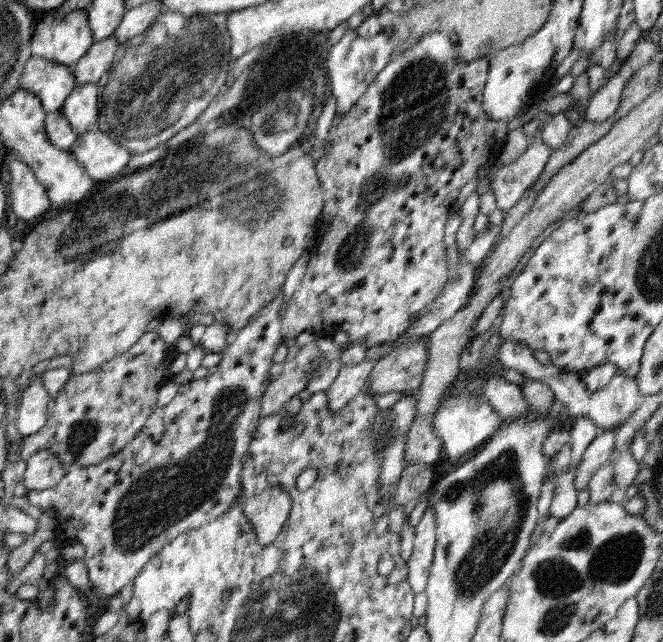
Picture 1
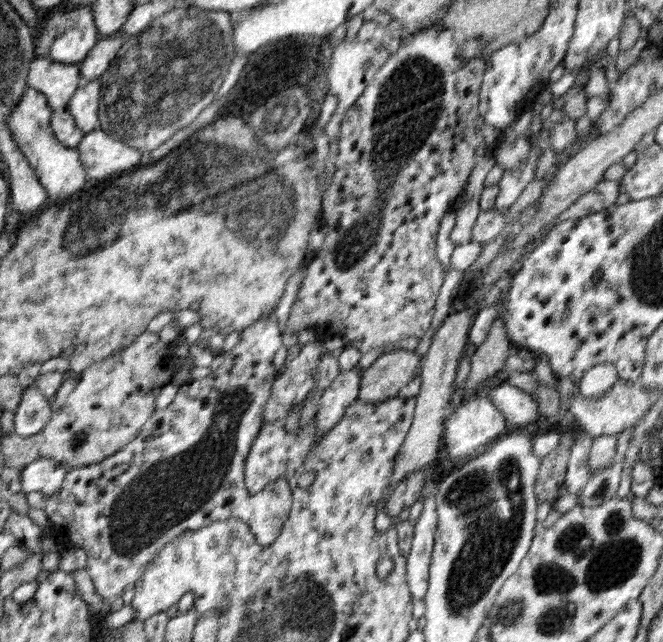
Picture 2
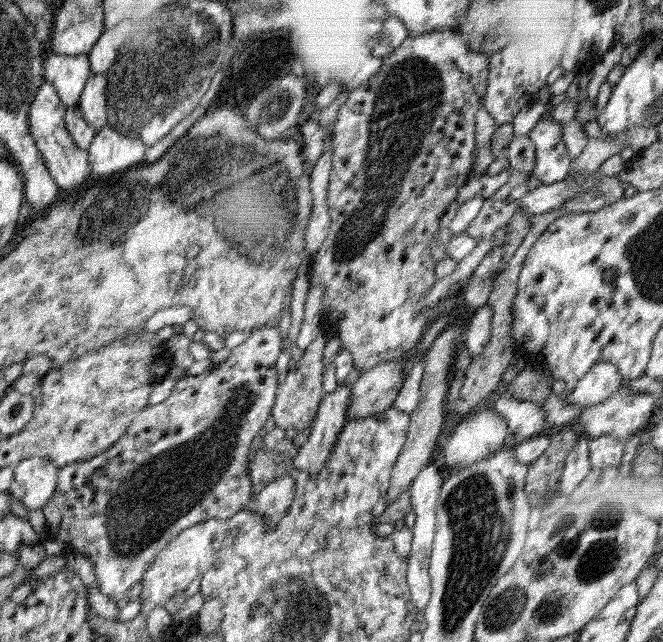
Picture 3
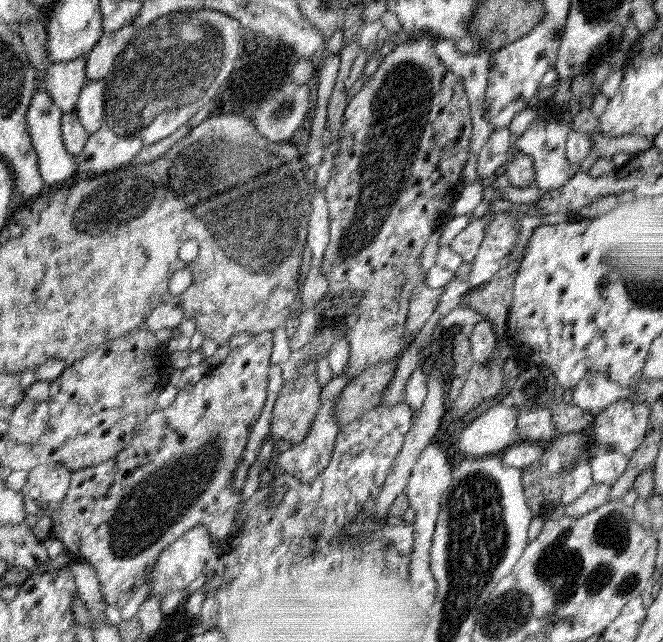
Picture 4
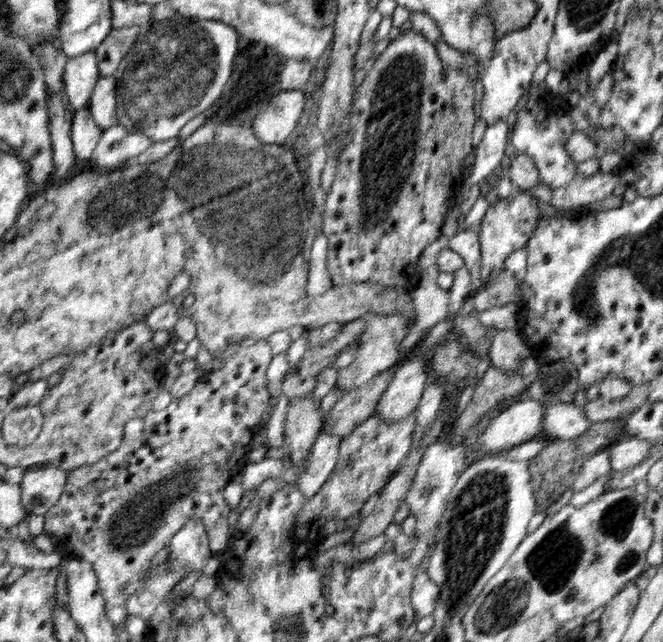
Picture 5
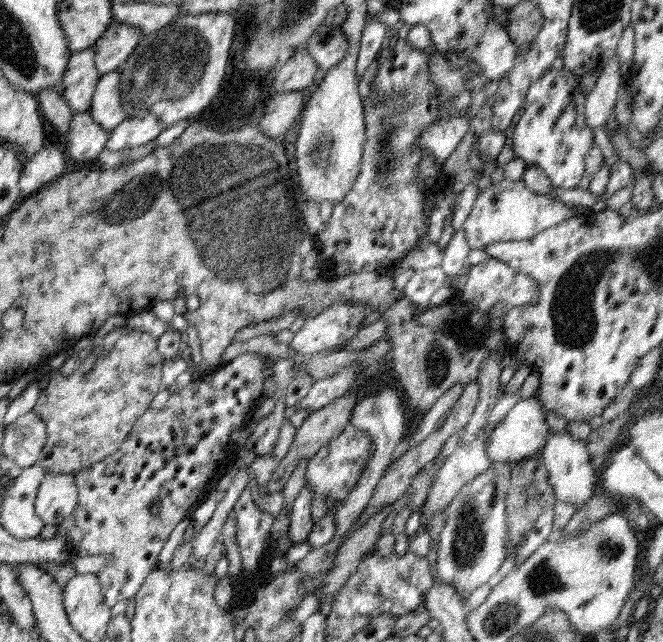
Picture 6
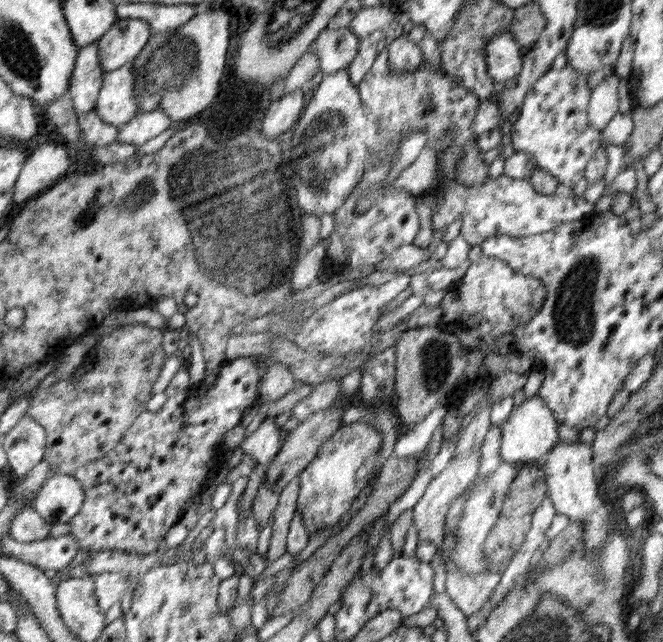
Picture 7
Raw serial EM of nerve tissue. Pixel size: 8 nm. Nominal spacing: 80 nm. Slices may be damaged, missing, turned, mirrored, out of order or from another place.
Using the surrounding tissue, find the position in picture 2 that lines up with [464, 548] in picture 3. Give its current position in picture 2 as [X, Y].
[466, 546]

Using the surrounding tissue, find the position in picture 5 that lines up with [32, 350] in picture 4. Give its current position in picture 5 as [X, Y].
[33, 350]

